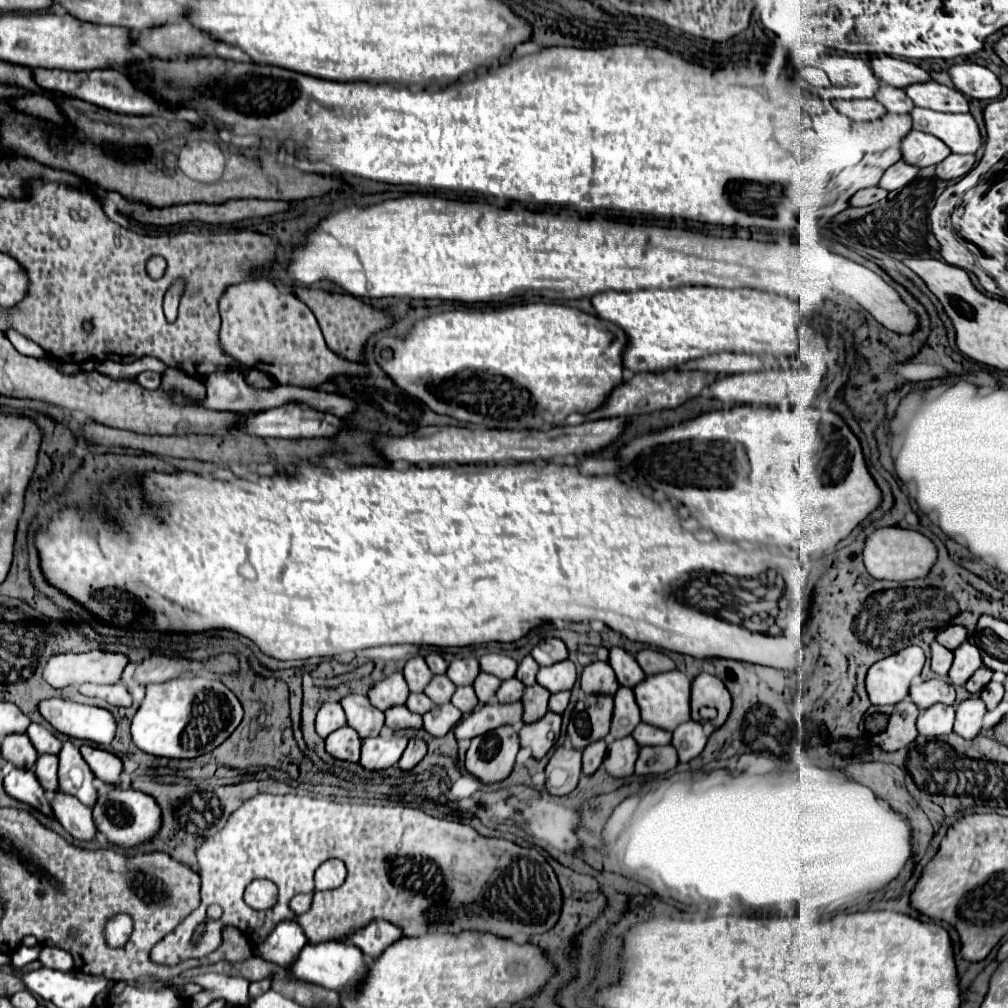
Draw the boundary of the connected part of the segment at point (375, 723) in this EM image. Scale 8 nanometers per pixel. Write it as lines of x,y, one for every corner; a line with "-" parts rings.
348,695
342,699
342,707
348,717
348,725
360,735
360,739
378,737
384,727
384,713
378,711
368,697

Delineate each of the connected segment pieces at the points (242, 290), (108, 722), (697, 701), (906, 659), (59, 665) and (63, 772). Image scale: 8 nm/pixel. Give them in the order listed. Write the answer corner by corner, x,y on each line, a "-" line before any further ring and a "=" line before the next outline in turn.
250,281
226,289
220,299
220,315
224,351
250,369
272,375
280,385
316,389
334,375
368,375
366,365
346,361
328,351
312,311
292,293
282,293
274,283
=
50,697
38,703
40,715
62,735
84,739
98,745
110,745
116,733
116,721
110,711
74,701
=
700,673
692,681
692,719
694,721
702,721
700,713
698,713
702,707
714,707
718,711
718,717
712,721
712,725
714,725
714,729
718,729
724,725
724,721
732,709
730,705
732,705
732,701
730,701
728,689
714,675
=
906,647
878,663
866,677
866,689
872,705
896,705
910,693
910,683
920,675
926,663
922,647
=
86,651
86,653
64,653
48,661
44,679
60,689
66,685
90,683
120,683
122,673
128,665
128,655
112,651
=
66,741
58,757
60,757
60,769
58,769
60,791
66,795
74,795
88,807
94,807
98,799
98,793
92,785
94,773
90,771
88,763
82,759
78,747

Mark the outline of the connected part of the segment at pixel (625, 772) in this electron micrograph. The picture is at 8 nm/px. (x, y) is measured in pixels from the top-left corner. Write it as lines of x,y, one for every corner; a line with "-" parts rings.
632,737
612,741
608,745
606,759
602,763
604,769
612,777
630,777
634,773
634,763
636,763
636,757
638,757
638,749
640,747
634,743

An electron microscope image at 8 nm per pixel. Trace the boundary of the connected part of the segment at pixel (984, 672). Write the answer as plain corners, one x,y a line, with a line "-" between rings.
982,667
982,669
978,669
970,679
968,679
968,683
966,683
966,689
970,691
970,693
982,693
982,689
990,683
990,679
992,679
992,671
990,669
986,669
986,667

